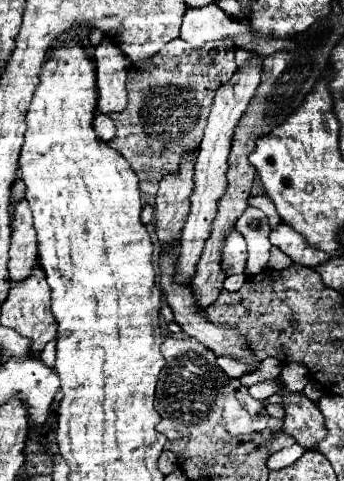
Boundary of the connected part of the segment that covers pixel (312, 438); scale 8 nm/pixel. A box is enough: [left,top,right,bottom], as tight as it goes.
[279,387,327,449]

